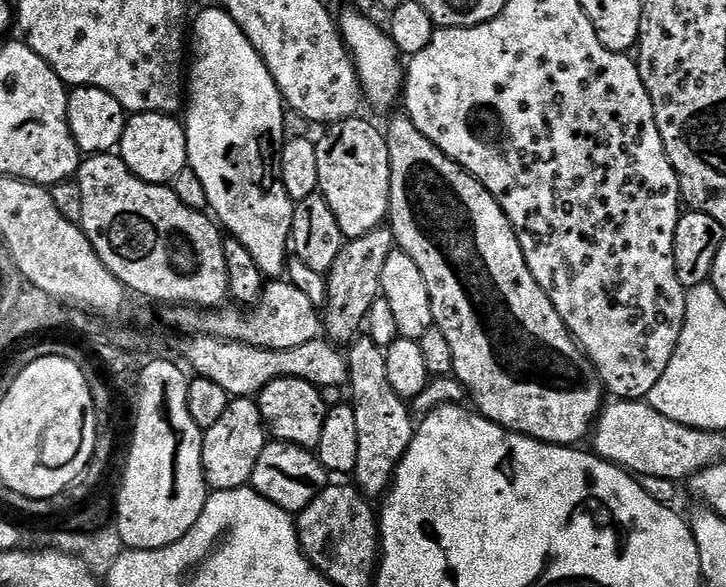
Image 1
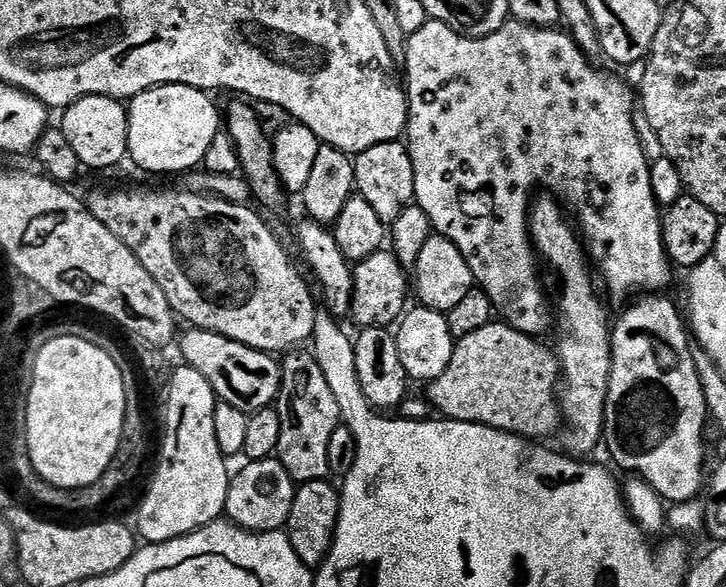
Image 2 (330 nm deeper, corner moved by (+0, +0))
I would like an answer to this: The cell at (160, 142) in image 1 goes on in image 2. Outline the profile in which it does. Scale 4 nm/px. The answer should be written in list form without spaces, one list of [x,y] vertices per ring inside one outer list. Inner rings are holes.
[[[163,84],[132,97],[128,109],[128,156],[144,172],[180,172],[199,169],[206,158],[210,142],[222,130],[222,112],[216,109],[213,97],[194,86]]]

